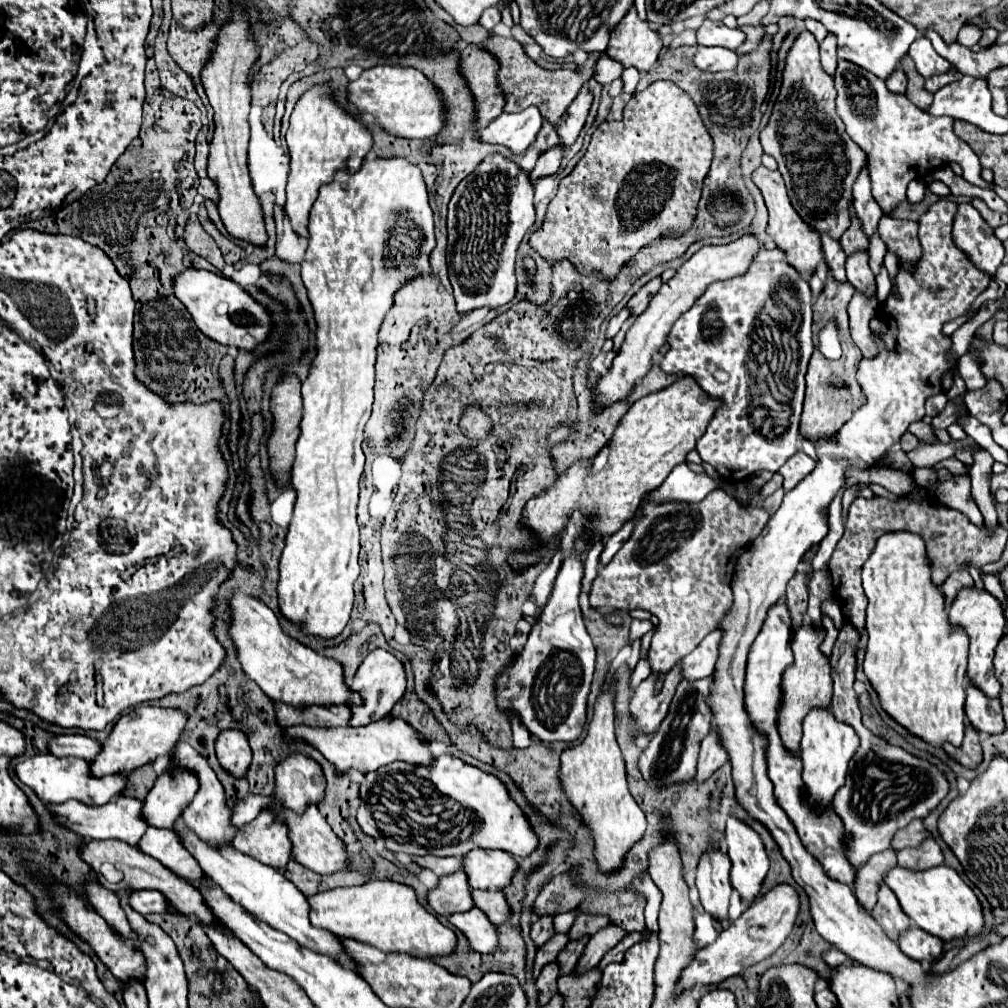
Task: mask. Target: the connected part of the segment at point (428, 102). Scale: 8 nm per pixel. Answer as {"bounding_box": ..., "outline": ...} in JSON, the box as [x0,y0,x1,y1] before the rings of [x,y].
{"bounding_box":[348,67,448,139],"outline":[[[372,67],[348,85],[348,101],[360,113],[372,113],[396,137],[430,139],[448,127],[442,91],[414,67]]]}

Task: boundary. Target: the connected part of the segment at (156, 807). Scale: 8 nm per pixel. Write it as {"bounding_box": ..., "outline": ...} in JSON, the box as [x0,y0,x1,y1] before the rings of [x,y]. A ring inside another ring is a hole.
{"bounding_box":[144,767,198,827],"outline":[[[186,767],[164,769],[144,801],[144,819],[152,827],[174,827],[198,793],[198,777]]]}

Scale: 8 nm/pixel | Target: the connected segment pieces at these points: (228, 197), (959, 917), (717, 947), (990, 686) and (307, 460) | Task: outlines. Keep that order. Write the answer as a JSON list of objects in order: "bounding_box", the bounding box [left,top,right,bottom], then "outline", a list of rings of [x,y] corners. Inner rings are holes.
[{"bounding_box":[202,7,266,245],"outline":[[[236,7],[230,23],[224,25],[220,33],[220,41],[208,67],[202,71],[202,83],[208,95],[208,101],[214,109],[214,137],[210,143],[208,157],[208,175],[216,181],[220,191],[220,217],[230,235],[250,241],[252,245],[266,243],[266,231],[262,221],[260,201],[252,191],[250,175],[248,175],[248,113],[250,113],[250,87],[248,87],[248,71],[252,63],[258,59],[258,47],[252,39],[248,39],[248,21],[242,7]]]},{"bounding_box":[886,865,984,941],"outline":[[[938,865],[928,871],[908,871],[904,867],[894,867],[886,877],[886,885],[896,893],[904,913],[926,933],[940,937],[942,941],[970,939],[984,931],[984,911],[982,903],[974,891],[962,881],[956,869]]]},{"bounding_box":[680,883,800,991],"outline":[[[788,883],[774,885],[760,901],[750,905],[736,921],[732,921],[730,927],[726,927],[712,945],[698,951],[692,965],[686,967],[686,971],[680,977],[680,991],[690,989],[696,983],[716,985],[716,983],[724,981],[726,977],[738,975],[744,969],[752,967],[754,963],[768,959],[776,949],[782,947],[786,937],[792,933],[798,913],[800,913],[798,889]]]},{"bounding_box":[950,585,1004,697],"outline":[[[976,585],[962,587],[952,601],[950,607],[950,619],[952,623],[960,623],[968,635],[970,635],[970,655],[968,655],[968,677],[972,683],[976,683],[988,697],[1000,695],[1000,681],[994,675],[994,647],[1000,641],[1000,635],[1004,633],[1004,609],[1002,603],[988,591],[980,589]]]},{"bounding_box":[278,153,436,637],"outline":[[[374,153],[366,155],[366,159],[362,161],[358,171],[344,171],[338,169],[334,173],[334,179],[330,183],[326,183],[324,187],[320,187],[318,199],[314,201],[314,207],[310,211],[310,223],[308,223],[308,249],[302,261],[302,281],[308,289],[308,297],[312,301],[314,307],[314,315],[316,315],[316,337],[318,337],[318,355],[312,361],[312,369],[308,379],[302,383],[302,399],[304,399],[304,413],[302,413],[302,421],[300,421],[300,437],[296,441],[296,461],[292,465],[292,485],[296,489],[296,507],[294,507],[294,515],[286,533],[286,547],[282,551],[282,559],[280,559],[280,583],[278,583],[278,599],[280,599],[280,611],[292,619],[294,623],[300,623],[304,627],[306,633],[310,635],[320,635],[320,637],[336,637],[338,633],[342,633],[342,629],[346,627],[348,619],[350,619],[350,611],[352,611],[352,603],[354,603],[354,581],[360,573],[358,567],[358,551],[360,551],[360,543],[358,543],[358,523],[356,523],[356,505],[358,505],[358,481],[360,475],[364,471],[364,453],[362,453],[362,431],[364,425],[372,413],[372,401],[374,401],[374,363],[376,363],[376,349],[378,349],[378,331],[380,325],[384,321],[384,317],[388,315],[388,311],[394,305],[394,295],[398,293],[400,287],[404,287],[406,283],[414,281],[416,277],[422,275],[430,275],[432,267],[430,267],[430,253],[436,247],[436,235],[434,235],[434,211],[430,207],[430,197],[428,197],[428,189],[422,177],[422,171],[410,163],[406,157],[376,157]],[[404,231],[412,233],[416,231],[418,237],[412,235],[404,235]]]}]

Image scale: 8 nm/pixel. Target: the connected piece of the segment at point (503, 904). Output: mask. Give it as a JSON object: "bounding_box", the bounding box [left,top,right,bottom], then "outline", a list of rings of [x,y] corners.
{"bounding_box":[472,889,512,925],"outline":[[[500,889],[498,891],[472,891],[472,899],[476,899],[476,907],[482,909],[496,925],[506,923],[512,917],[512,909]]]}

